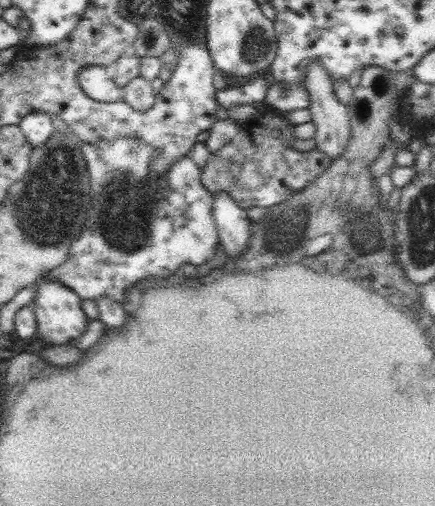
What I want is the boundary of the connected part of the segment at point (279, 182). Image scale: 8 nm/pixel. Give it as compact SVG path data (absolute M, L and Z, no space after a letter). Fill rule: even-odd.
M260 104L252 117L240 121L239 132L233 140L210 154L201 170L201 180L213 195L228 192L240 208L272 207L284 201L290 193L303 189L329 167L329 160L320 151L298 152L292 148L295 125L286 114Z

